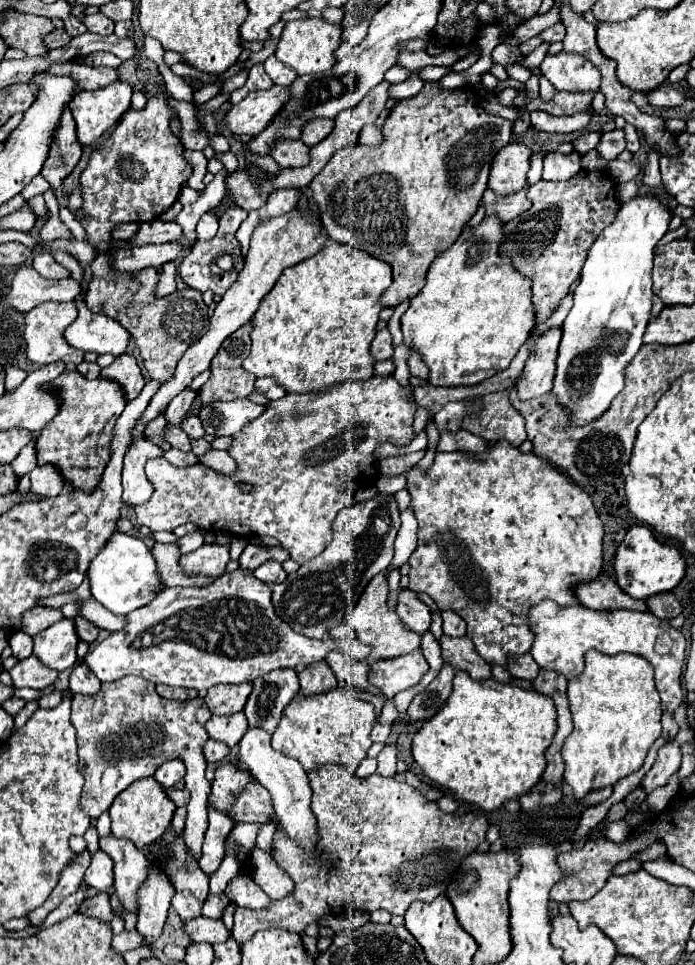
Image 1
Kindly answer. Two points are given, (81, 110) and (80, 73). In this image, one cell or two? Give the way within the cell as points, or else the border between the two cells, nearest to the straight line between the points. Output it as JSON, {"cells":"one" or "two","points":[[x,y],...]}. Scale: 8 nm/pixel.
{"cells":"two","points":[[77,93],[83,91],[96,91],[100,88],[105,88],[106,86],[112,85],[114,82],[120,81]]}

